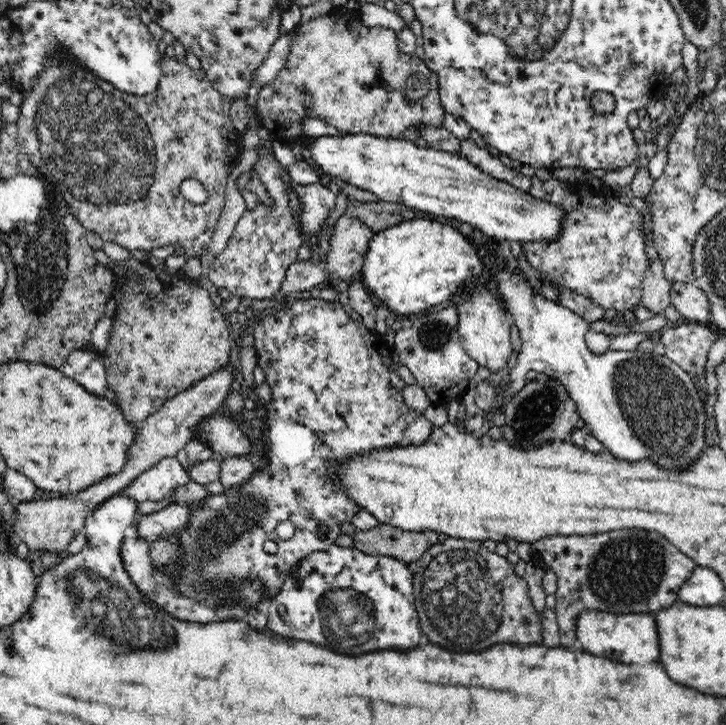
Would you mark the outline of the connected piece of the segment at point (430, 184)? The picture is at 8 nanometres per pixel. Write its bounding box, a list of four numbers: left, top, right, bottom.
[308,133,565,245]

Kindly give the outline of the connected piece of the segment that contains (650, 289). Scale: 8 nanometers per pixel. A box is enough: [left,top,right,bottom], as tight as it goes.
[640,254,671,314]

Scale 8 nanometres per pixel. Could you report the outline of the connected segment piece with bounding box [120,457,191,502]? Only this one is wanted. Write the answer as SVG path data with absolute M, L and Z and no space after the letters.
M177 457L162 458L158 464L142 472L134 482L130 482L120 493L134 497L136 501L153 500L162 501L169 495L188 484L191 478L184 471L184 467L179 463Z

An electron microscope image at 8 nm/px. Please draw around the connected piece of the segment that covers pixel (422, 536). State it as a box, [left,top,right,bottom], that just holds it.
[351,523,439,566]

